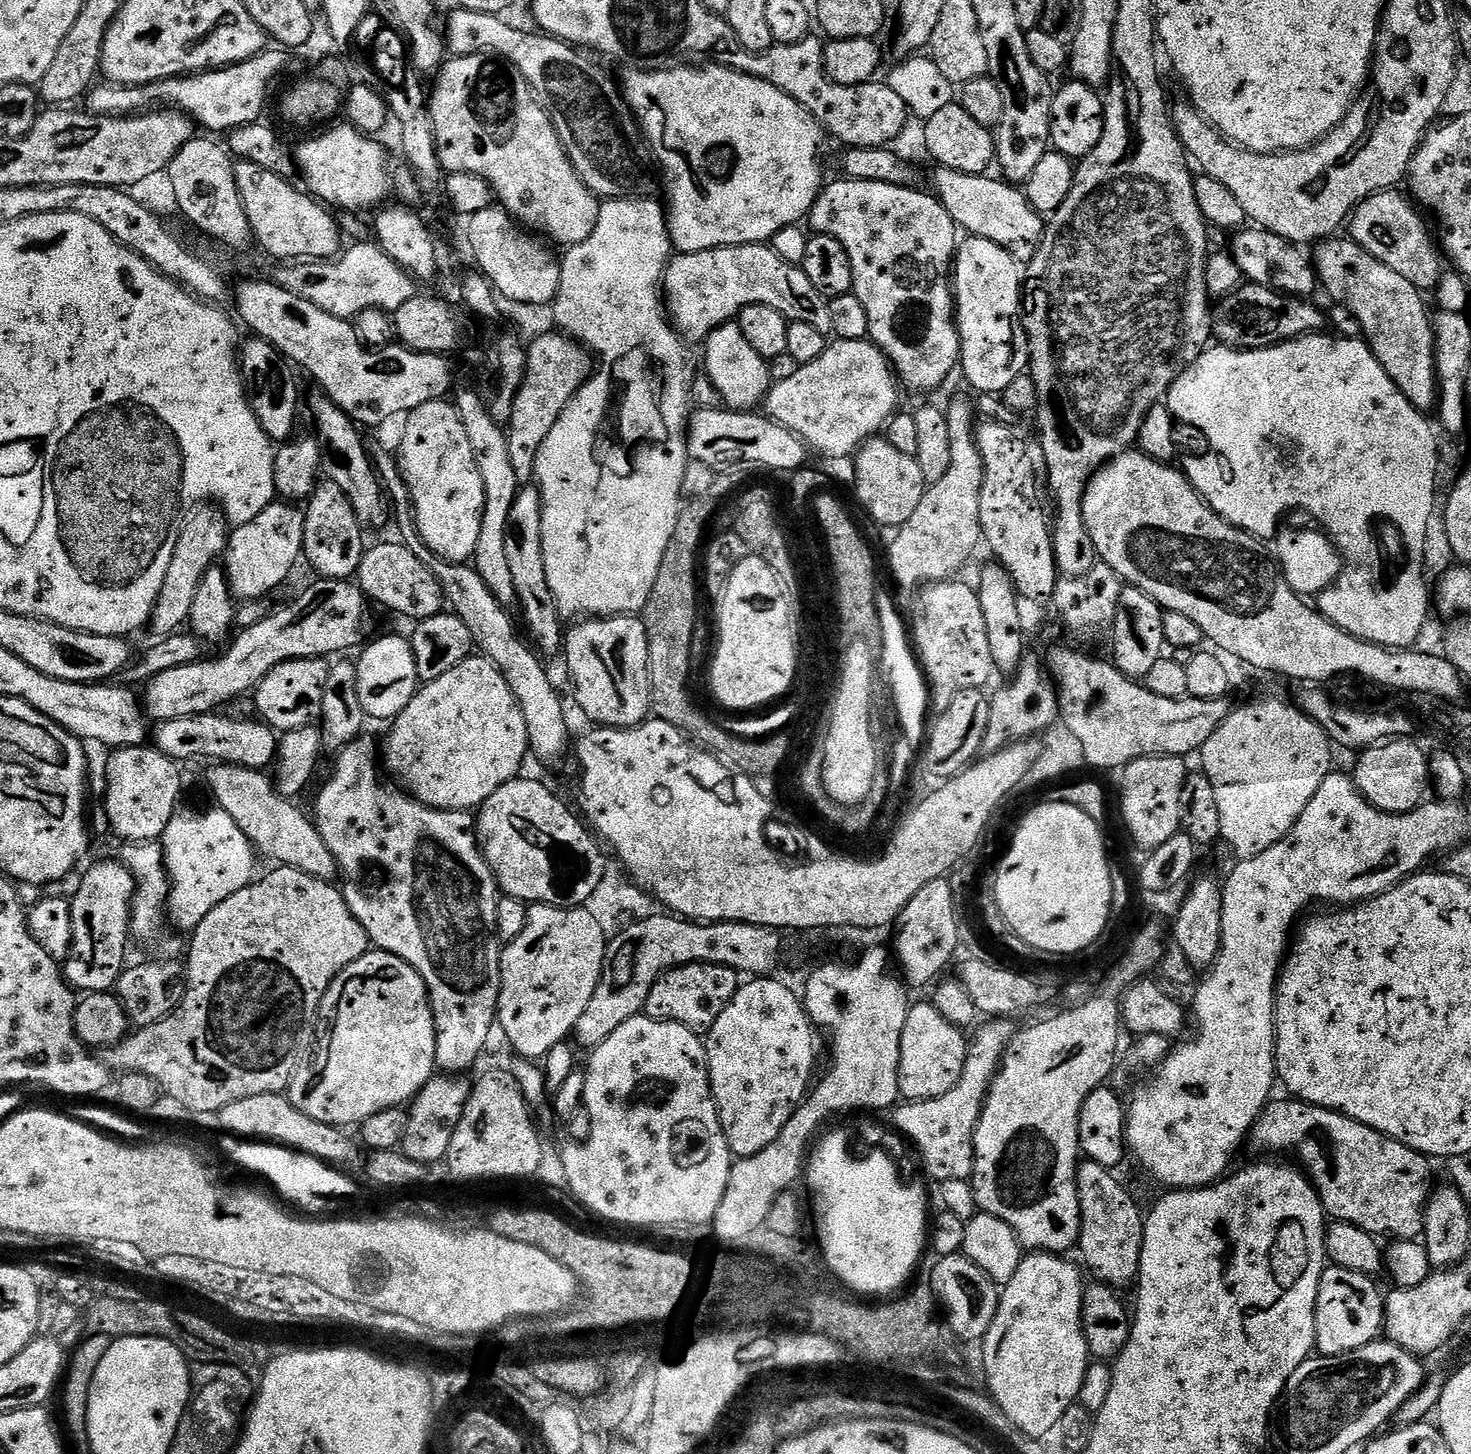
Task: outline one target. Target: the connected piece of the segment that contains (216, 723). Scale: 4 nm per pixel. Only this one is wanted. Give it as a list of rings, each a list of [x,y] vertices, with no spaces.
[[[224,714],[162,720],[154,728],[154,747],[172,760],[183,762],[201,756],[207,762],[237,764],[243,768],[267,769],[277,759],[278,736],[259,719],[235,720]]]

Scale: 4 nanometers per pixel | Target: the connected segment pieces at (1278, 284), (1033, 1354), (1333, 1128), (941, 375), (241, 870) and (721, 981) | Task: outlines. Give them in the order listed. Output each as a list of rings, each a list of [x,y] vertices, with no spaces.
[[[1244,226],[1233,231],[1230,236],[1231,258],[1247,283],[1282,292],[1286,296],[1308,298],[1318,288],[1316,269],[1313,268],[1311,259],[1300,252],[1303,251],[1297,245],[1282,239],[1278,234],[1267,232],[1265,228]]]
[[[1032,1252],[1025,1255],[1020,1261],[1018,1270],[1014,1270],[1014,1278],[1010,1278],[1010,1282],[1003,1285],[1000,1294],[1000,1305],[994,1314],[994,1322],[990,1322],[988,1333],[985,1334],[982,1341],[982,1357],[985,1364],[986,1378],[988,1379],[987,1395],[990,1396],[994,1403],[1001,1408],[1002,1412],[1010,1418],[1014,1425],[1018,1426],[1018,1430],[1023,1434],[1032,1435],[1037,1438],[1044,1438],[1047,1432],[1055,1433],[1060,1426],[1062,1414],[1066,1414],[1066,1410],[1071,1404],[1077,1403],[1080,1399],[1080,1391],[1082,1390],[1082,1382],[1086,1378],[1086,1370],[1090,1363],[1090,1353],[1088,1343],[1084,1337],[1084,1323],[1082,1322],[1082,1302],[1084,1301],[1084,1289],[1086,1280],[1080,1277],[1080,1272],[1074,1265],[1060,1254],[1050,1252]]]
[[[1276,1098],[1267,1104],[1251,1130],[1250,1144],[1260,1152],[1293,1152],[1300,1159],[1299,1167],[1320,1195],[1325,1213],[1333,1221],[1353,1224],[1377,1238],[1388,1236],[1392,1240],[1417,1239],[1424,1231],[1424,1213],[1430,1195],[1429,1157],[1421,1156],[1410,1146],[1384,1136],[1362,1122],[1343,1116],[1341,1112],[1306,1104],[1299,1098],[1287,1099]]]
[[[851,178],[841,179],[834,181],[832,185],[829,183],[821,191],[820,195],[816,197],[816,201],[813,202],[810,213],[810,221],[812,220],[813,228],[811,228],[811,231],[821,236],[834,237],[846,250],[846,254],[850,258],[850,266],[852,267],[852,292],[858,298],[858,302],[862,302],[862,306],[866,310],[868,335],[872,343],[877,344],[894,365],[903,387],[905,389],[913,388],[916,392],[928,392],[931,388],[938,387],[952,371],[957,371],[960,363],[960,336],[956,330],[954,298],[950,289],[950,269],[953,267],[954,255],[958,247],[958,239],[956,240],[958,226],[950,218],[947,210],[941,206],[935,195],[928,193],[927,196],[924,192],[915,192],[915,187],[890,185],[884,181],[862,181]]]
[[[219,808],[207,813],[179,809],[163,832],[160,845],[169,876],[169,919],[186,932],[195,931],[219,902],[230,898],[255,877],[255,848],[230,814]]]
[[[684,964],[680,968],[672,968],[660,976],[658,982],[654,982],[644,1003],[643,1015],[652,1020],[673,1020],[693,1030],[704,1030],[716,1021],[722,1010],[726,1010],[737,987],[738,973],[735,968],[721,964]]]

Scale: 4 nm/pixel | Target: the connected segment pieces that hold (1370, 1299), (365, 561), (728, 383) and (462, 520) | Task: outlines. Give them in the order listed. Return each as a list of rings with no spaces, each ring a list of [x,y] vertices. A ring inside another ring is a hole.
[[[1325,1267],[1316,1299],[1316,1347],[1322,1356],[1345,1356],[1371,1344],[1384,1327],[1385,1297],[1376,1289],[1377,1281],[1354,1270]]]
[[[403,542],[396,544],[376,544],[367,549],[361,559],[360,568],[355,574],[358,587],[369,601],[381,604],[400,616],[409,616],[412,622],[419,622],[437,616],[445,611],[446,599],[442,586],[434,578],[434,574],[404,545]]]
[[[729,322],[714,328],[708,339],[703,341],[702,348],[708,380],[729,409],[752,410],[767,397],[770,387],[769,361],[763,360],[758,350],[746,342],[739,323]]]
[[[447,399],[435,400],[407,413],[404,422],[400,449],[395,449],[394,455],[412,498],[416,529],[436,556],[452,564],[471,561],[476,554],[478,533],[482,530],[484,487],[460,413],[455,403]]]

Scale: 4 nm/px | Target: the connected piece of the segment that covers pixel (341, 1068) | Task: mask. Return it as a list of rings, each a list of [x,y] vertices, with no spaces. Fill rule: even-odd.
[[[370,950],[362,958],[350,962],[350,966],[346,966],[346,970],[342,970],[342,974],[338,974],[334,978],[334,982],[322,998],[320,1015],[314,1033],[314,1051],[311,1056],[312,1065],[309,1068],[307,1066],[301,1067],[296,1071],[288,1084],[286,1095],[288,1101],[295,1108],[302,1110],[302,1114],[306,1114],[318,1122],[337,1126],[348,1126],[344,1124],[359,1126],[364,1123],[366,1118],[370,1118],[374,1114],[384,1112],[388,1108],[399,1108],[415,1100],[416,1095],[422,1090],[422,1086],[426,1086],[426,1082],[432,1079],[438,1068],[436,1062],[436,1023],[432,1013],[432,1001],[428,999],[428,988],[424,984],[423,978],[418,974],[418,970],[411,968],[402,958],[379,950]]]

